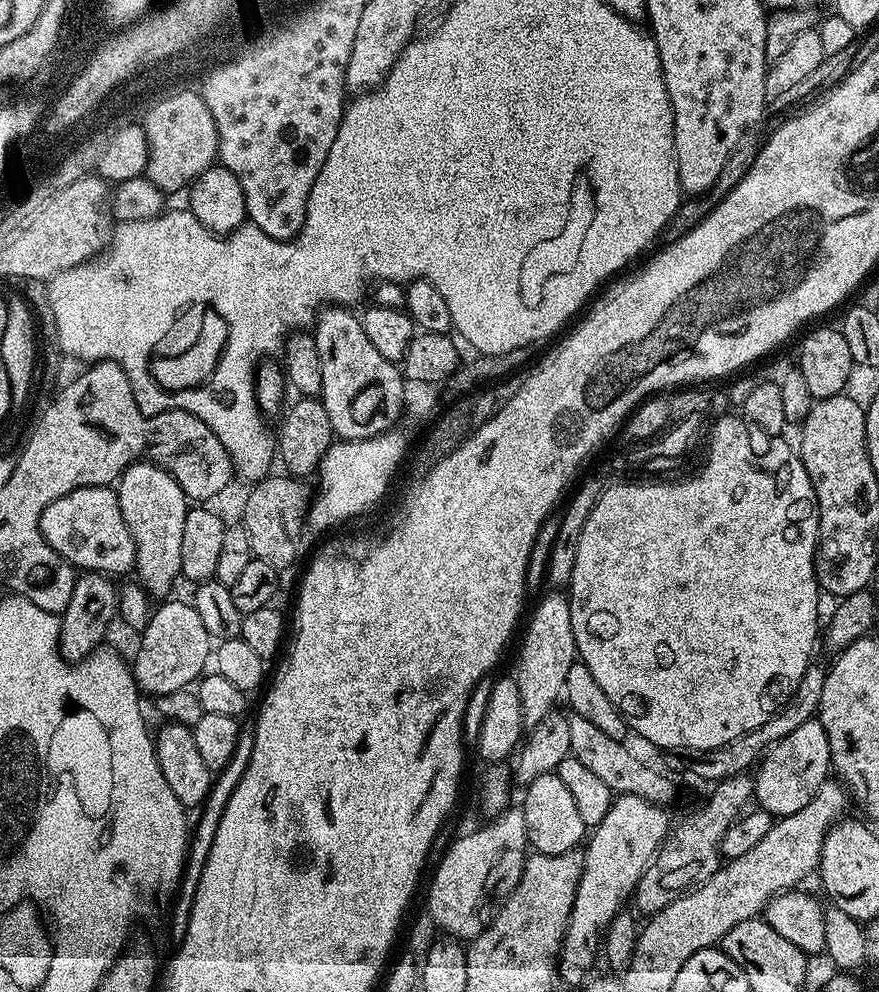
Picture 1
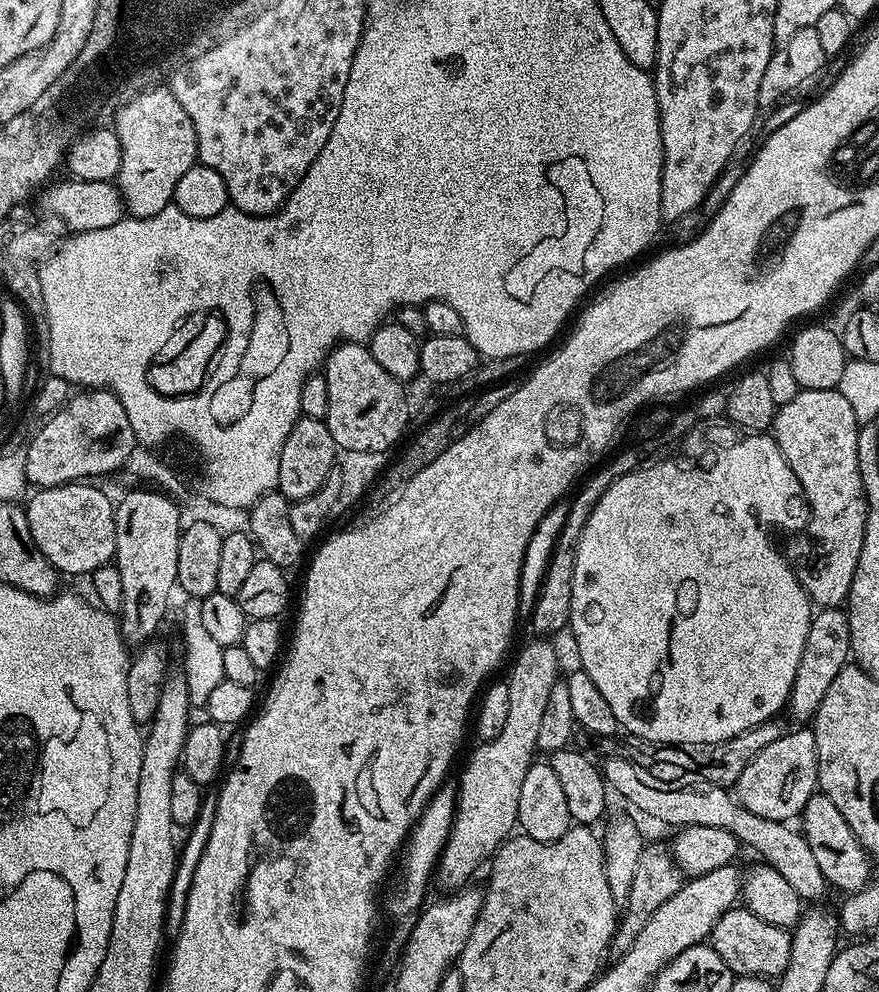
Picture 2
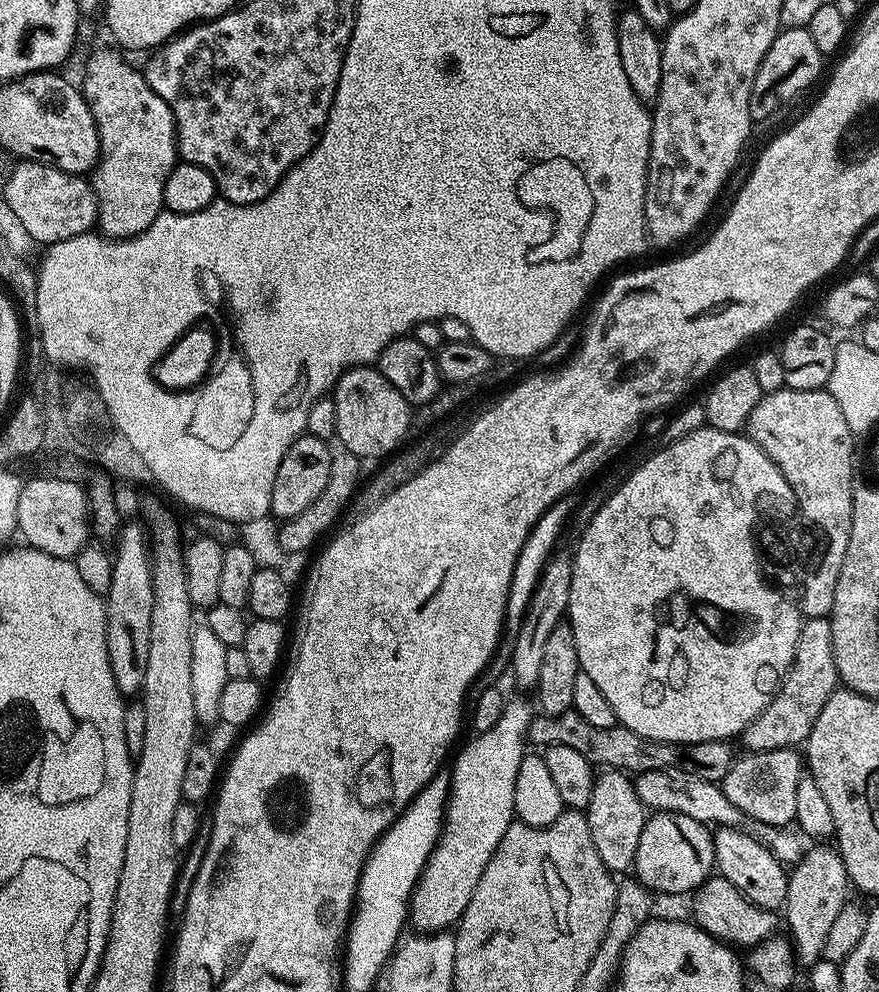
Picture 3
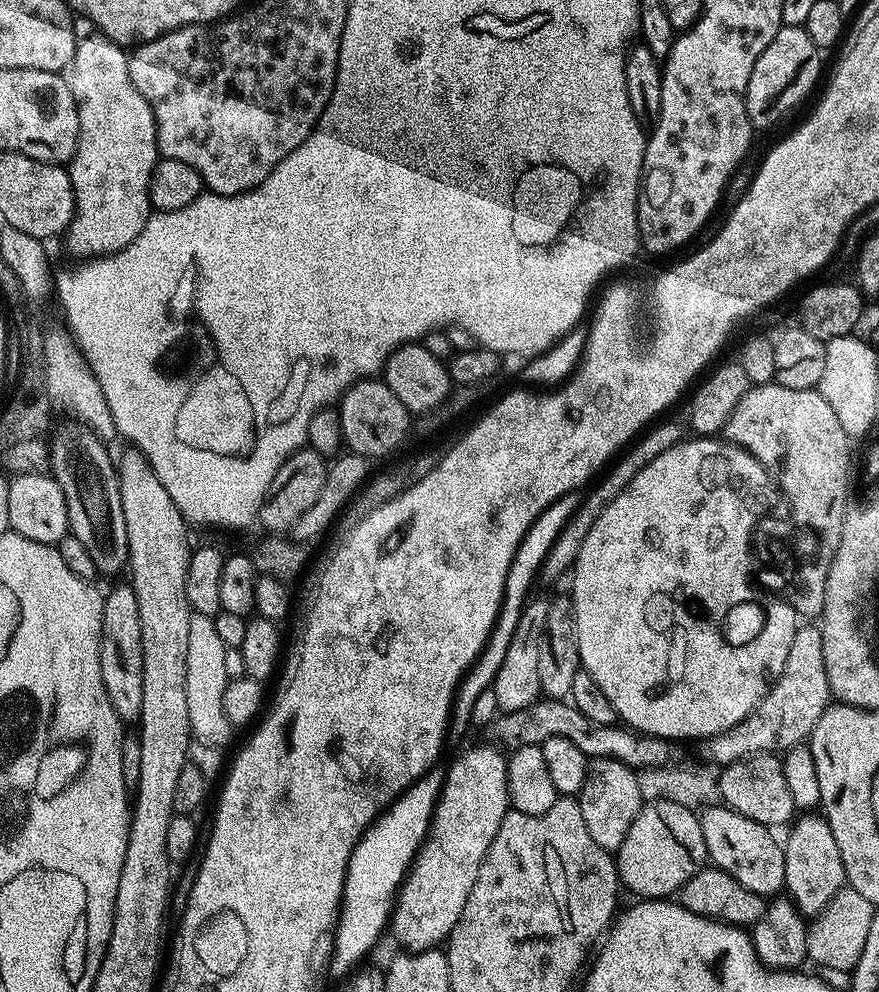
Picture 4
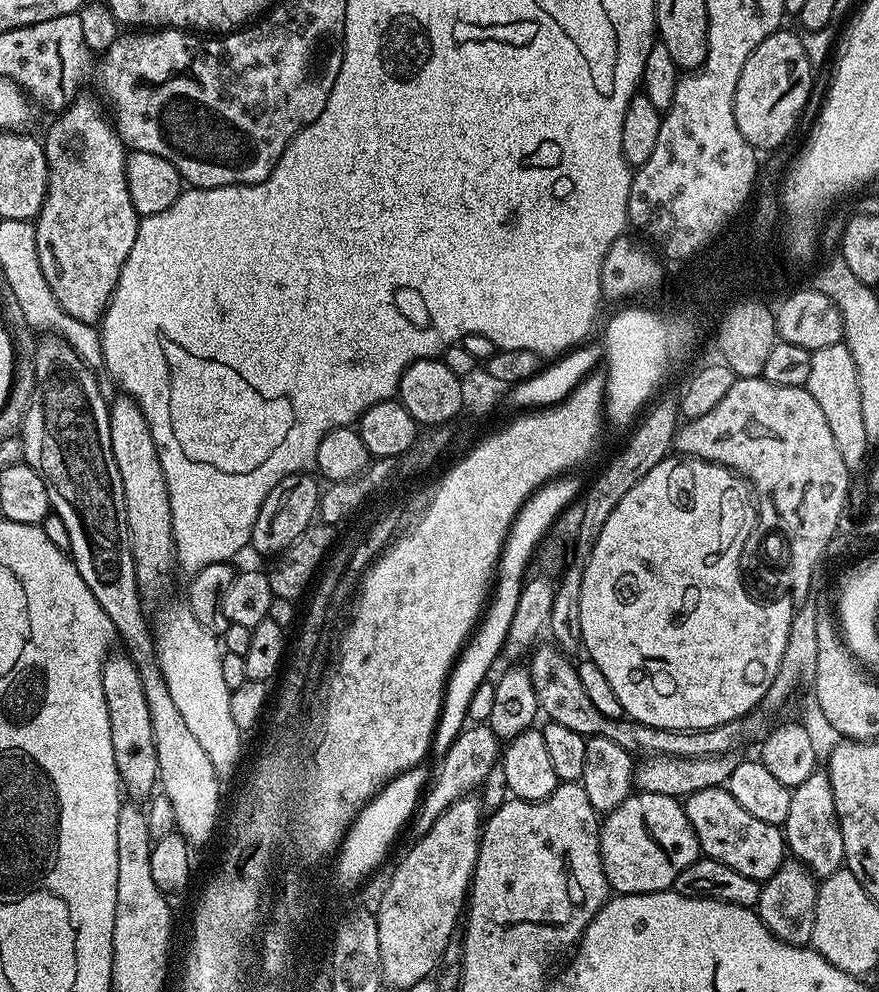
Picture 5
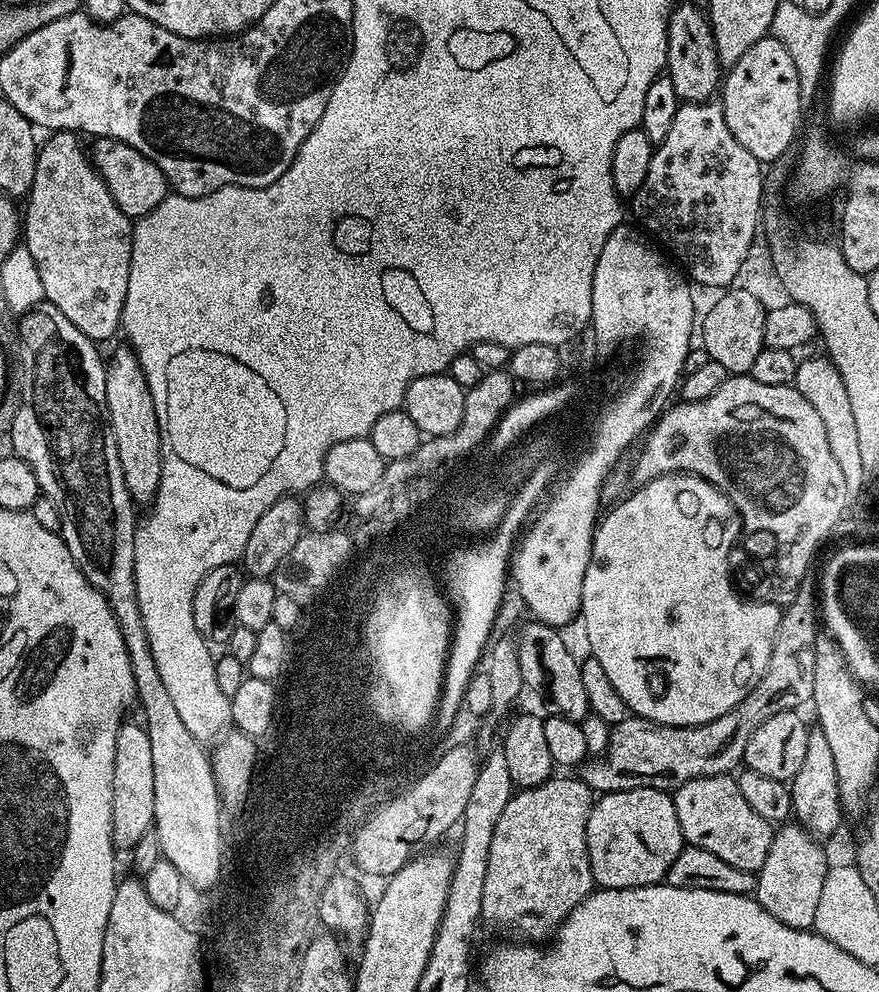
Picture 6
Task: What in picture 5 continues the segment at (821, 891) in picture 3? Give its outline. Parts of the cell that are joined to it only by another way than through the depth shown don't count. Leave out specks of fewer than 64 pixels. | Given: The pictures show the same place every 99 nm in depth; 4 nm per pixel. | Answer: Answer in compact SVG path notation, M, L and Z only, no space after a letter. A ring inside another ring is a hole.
M817 770L798 787L792 789L790 811L786 813L786 822L782 825L784 843L787 851L799 860L813 876L828 877L842 868L844 847L840 819L834 810L834 790L830 790L830 778L827 771Z

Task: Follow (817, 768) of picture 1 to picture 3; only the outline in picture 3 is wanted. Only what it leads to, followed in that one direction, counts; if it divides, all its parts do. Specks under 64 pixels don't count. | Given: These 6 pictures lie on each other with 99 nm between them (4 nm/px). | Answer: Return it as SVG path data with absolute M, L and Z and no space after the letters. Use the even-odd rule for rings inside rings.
M796 748L748 752L732 763L722 787L726 798L738 806L741 817L757 820L775 828L783 828L795 821L798 782L806 774L806 764Z

